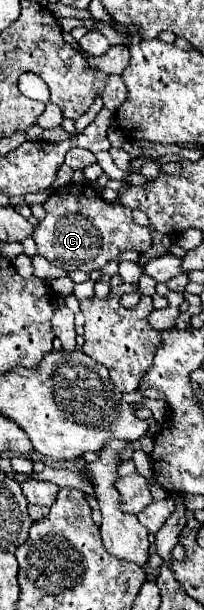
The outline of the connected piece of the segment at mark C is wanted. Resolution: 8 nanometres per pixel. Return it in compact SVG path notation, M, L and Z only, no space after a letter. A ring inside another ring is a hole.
M72 183L56 189L44 201L44 209L46 217L32 237L38 245L38 255L46 257L56 267L90 273L104 267L108 261L118 259L124 251L134 249L146 253L152 247L154 227L136 225L128 207L106 203L100 197L100 191L90 183Z

